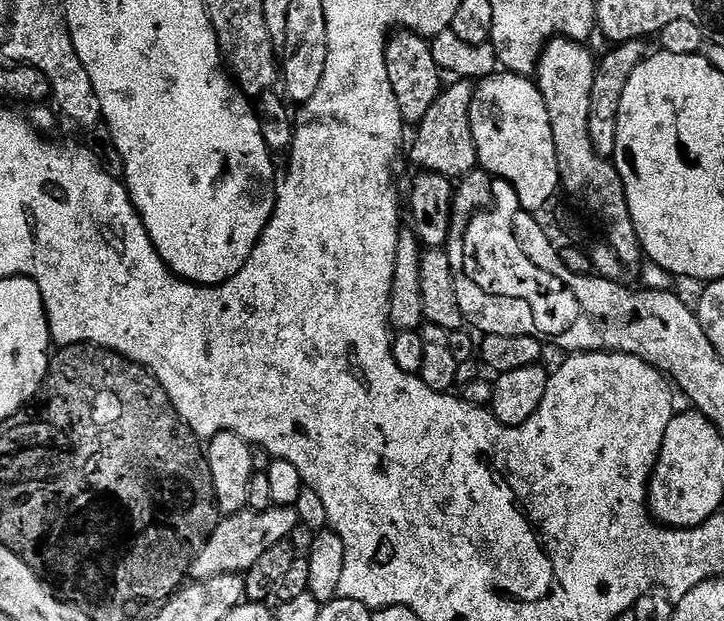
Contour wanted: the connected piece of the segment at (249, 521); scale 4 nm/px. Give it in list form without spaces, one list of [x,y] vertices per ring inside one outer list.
[[[271,507],[264,512],[242,511],[232,516],[224,516],[214,530],[214,534],[202,546],[202,550],[194,558],[190,573],[193,581],[209,580],[223,572],[243,574],[270,550],[270,546],[278,546],[289,539],[295,528],[299,529],[301,523],[295,507]]]

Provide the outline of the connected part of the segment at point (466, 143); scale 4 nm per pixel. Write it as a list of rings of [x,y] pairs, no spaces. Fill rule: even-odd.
[[[457,79],[449,88],[447,85],[441,91],[434,106],[430,106],[426,113],[426,118],[415,125],[416,141],[412,144],[412,160],[417,164],[417,169],[449,178],[463,178],[477,171],[478,150],[470,126],[470,110],[475,93],[473,81]]]

